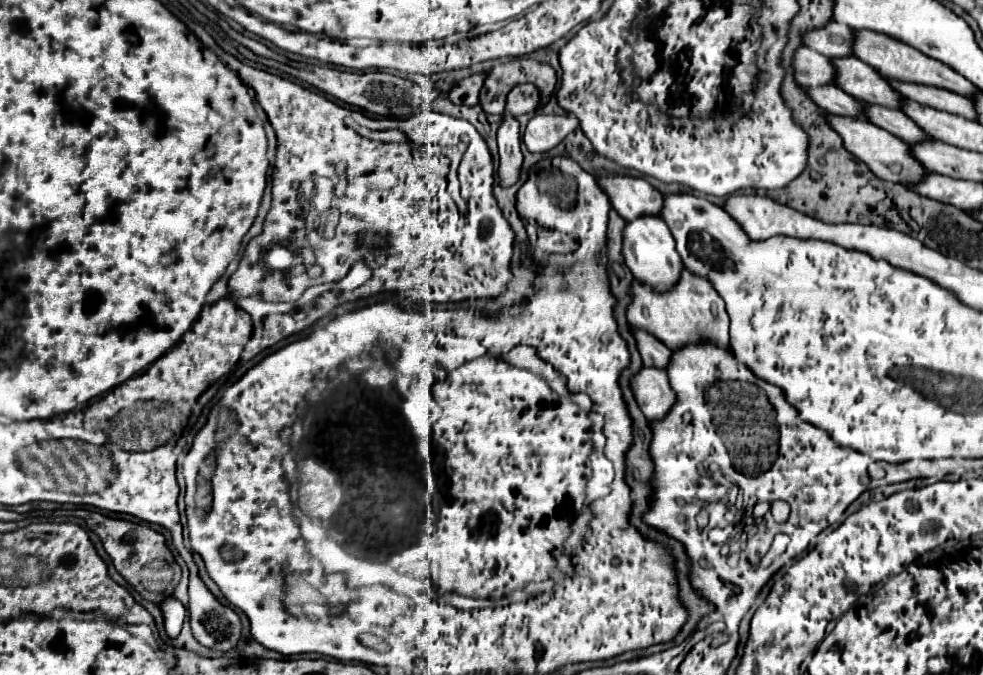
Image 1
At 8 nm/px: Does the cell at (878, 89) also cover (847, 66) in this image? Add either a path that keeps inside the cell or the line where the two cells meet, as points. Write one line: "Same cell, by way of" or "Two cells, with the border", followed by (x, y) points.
Same cell, by way of (873, 80)

